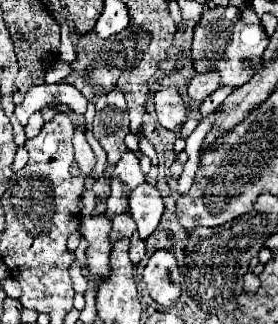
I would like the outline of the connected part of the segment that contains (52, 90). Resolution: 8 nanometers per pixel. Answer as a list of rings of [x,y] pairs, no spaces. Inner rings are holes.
[[[58,83],[58,85],[36,85],[36,87],[30,87],[26,97],[24,97],[24,103],[16,107],[16,117],[22,125],[28,123],[30,115],[36,113],[36,111],[42,111],[46,107],[52,107],[52,105],[66,105],[68,109],[72,109],[74,113],[86,113],[86,97],[72,85],[68,83]]]

